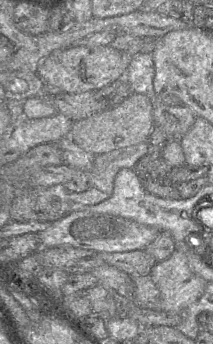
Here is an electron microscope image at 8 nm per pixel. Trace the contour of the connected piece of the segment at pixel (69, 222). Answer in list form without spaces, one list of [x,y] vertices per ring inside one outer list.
[[[80,210],[70,212],[61,219],[51,223],[38,235],[41,248],[71,246],[96,252],[114,253],[145,250],[155,240],[159,232],[160,230],[154,227],[146,226],[120,216]]]

